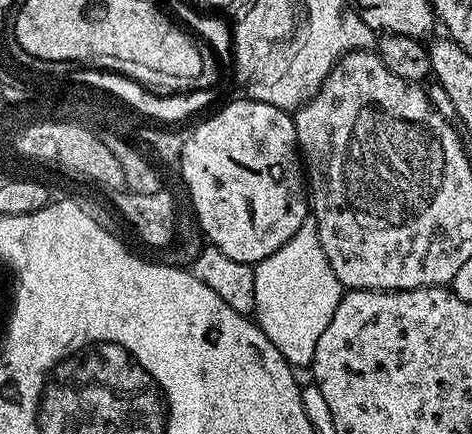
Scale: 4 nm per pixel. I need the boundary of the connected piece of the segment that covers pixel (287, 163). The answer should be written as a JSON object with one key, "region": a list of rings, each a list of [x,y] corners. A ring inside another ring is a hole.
{"region":[[[248,95],[241,101],[222,106],[213,117],[194,126],[192,134],[183,138],[179,175],[188,188],[196,221],[209,237],[210,245],[238,263],[255,266],[274,255],[309,220],[310,194],[296,144],[293,114],[270,103],[254,101]]]}

